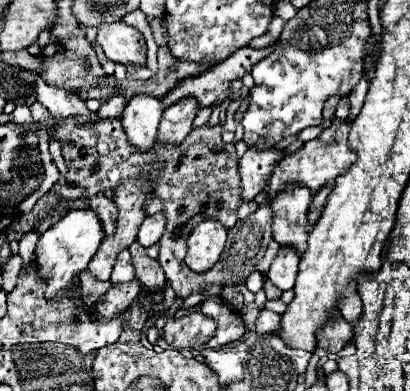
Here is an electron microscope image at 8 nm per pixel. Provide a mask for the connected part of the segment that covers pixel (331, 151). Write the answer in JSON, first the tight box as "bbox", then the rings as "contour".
{"bbox":[254,72,368,204],"contour":[[[364,72],[360,84],[358,84],[358,86],[352,90],[352,94],[348,96],[348,98],[352,100],[352,110],[354,110],[354,112],[350,112],[348,120],[334,120],[328,128],[324,128],[324,130],[320,132],[320,136],[316,136],[316,138],[310,140],[310,142],[304,142],[304,146],[302,146],[298,152],[294,152],[294,154],[282,158],[282,160],[278,162],[278,166],[274,168],[272,176],[270,176],[268,194],[266,194],[266,190],[264,190],[264,192],[260,192],[254,200],[256,200],[258,204],[270,202],[284,186],[288,186],[288,184],[292,184],[292,182],[302,182],[302,184],[306,184],[312,192],[316,192],[316,190],[320,190],[324,184],[334,182],[336,176],[340,176],[344,170],[348,170],[348,168],[354,164],[354,160],[356,160],[356,154],[354,154],[352,148],[348,146],[348,132],[350,132],[350,124],[354,122],[354,116],[362,110],[366,92],[368,92],[368,82],[366,82],[366,72]]]}

